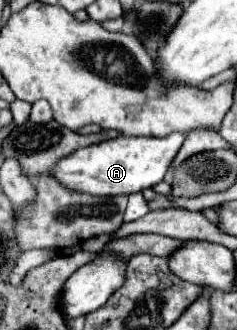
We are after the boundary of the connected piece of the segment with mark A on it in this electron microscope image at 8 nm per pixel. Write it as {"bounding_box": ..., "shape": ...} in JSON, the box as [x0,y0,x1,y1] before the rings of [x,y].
{"bounding_box":[52,131,186,197],"shape":[[[176,131],[166,137],[116,137],[108,139],[84,149],[78,149],[76,153],[64,157],[54,167],[52,175],[62,181],[62,185],[68,185],[68,189],[76,189],[80,193],[92,193],[98,197],[108,195],[130,195],[136,191],[144,191],[148,187],[154,187],[160,183],[172,165],[172,159],[176,157],[178,149],[182,147],[186,135]]]}

